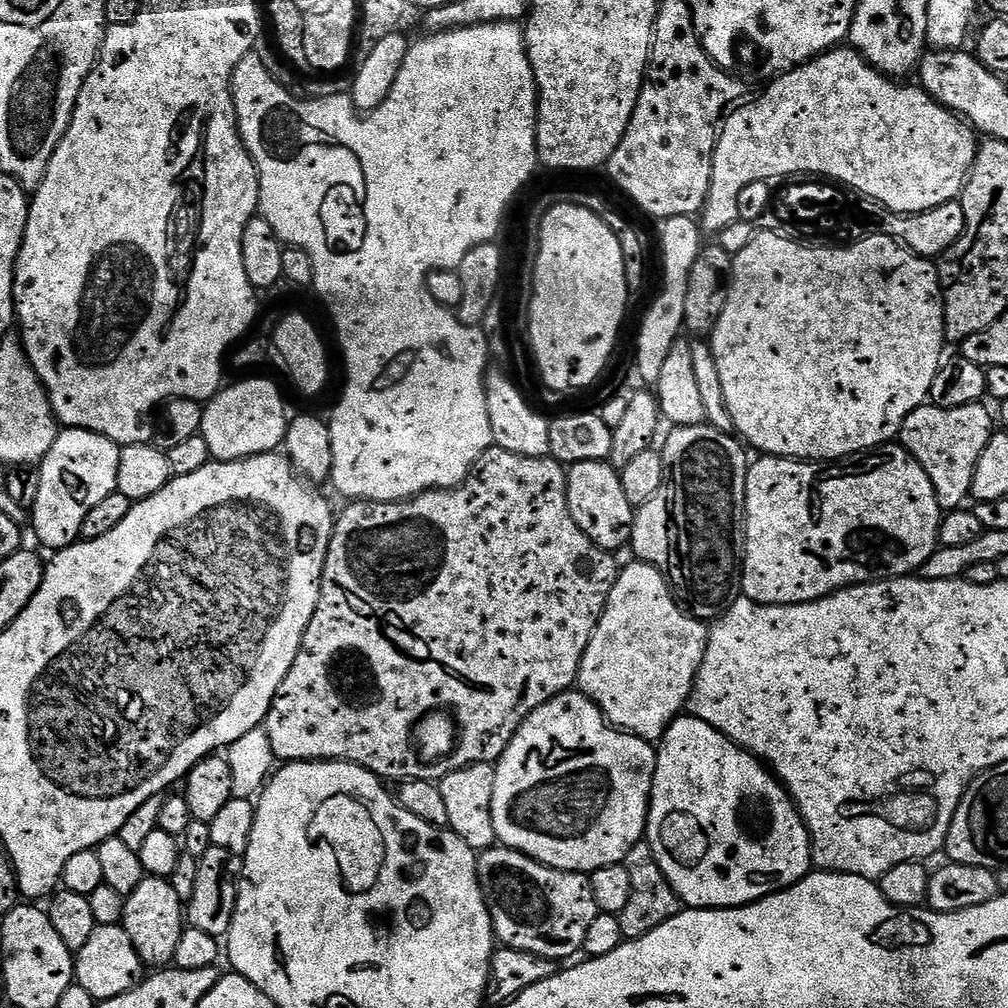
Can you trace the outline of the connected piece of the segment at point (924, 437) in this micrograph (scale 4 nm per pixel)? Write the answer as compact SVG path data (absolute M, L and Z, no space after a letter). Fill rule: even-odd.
M979 403L957 408L916 408L900 428L899 443L920 463L922 470L926 470L941 509L955 510L972 495L978 458L982 458L982 450L986 450L994 434L993 413L991 416L984 407Z

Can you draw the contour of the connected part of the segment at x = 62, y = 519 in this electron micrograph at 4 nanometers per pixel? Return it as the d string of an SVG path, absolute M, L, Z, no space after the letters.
M64 428L57 435L50 454L38 465L38 498L30 510L30 528L46 547L59 550L80 540L86 514L116 491L120 449L110 438L85 428Z

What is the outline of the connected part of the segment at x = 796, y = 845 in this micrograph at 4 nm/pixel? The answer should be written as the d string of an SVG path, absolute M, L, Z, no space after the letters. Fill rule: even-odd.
M681 714L673 720L664 735L658 741L656 748L656 769L652 779L652 802L648 805L648 826L646 829L646 842L654 850L654 858L658 858L658 866L662 866L662 874L674 886L674 890L680 896L681 901L689 909L694 908L743 908L746 904L754 904L771 896L774 892L783 892L785 888L791 888L799 880L804 879L813 871L812 839L808 833L808 827L804 825L804 818L797 808L795 800L789 794L787 788L780 783L771 768L765 761L753 756L745 748L735 744L730 738L726 738L714 726L702 722L691 714Z

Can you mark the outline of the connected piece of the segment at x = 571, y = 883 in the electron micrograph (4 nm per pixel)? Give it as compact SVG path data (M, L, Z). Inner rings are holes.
M503 846L483 849L476 857L476 868L484 887L492 928L503 947L557 962L571 961L571 956L583 949L590 925L601 913L594 902L591 879L585 873L551 868Z

